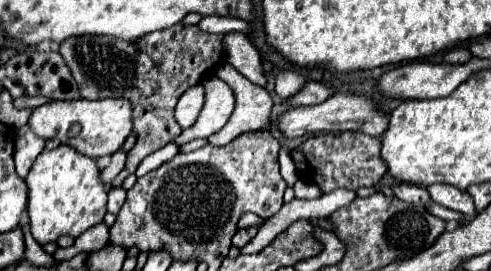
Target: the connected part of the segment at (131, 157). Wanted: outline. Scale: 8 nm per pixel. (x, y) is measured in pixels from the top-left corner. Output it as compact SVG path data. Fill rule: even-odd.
M177 24L133 42L117 40L113 36L77 36L59 46L83 98L125 98L133 106L133 132L137 134L137 144L127 152L125 168L115 176L113 186L121 186L147 154L163 148L181 134L181 126L173 118L175 104L189 86L195 86L225 60L221 38L221 34L201 32L197 26Z

